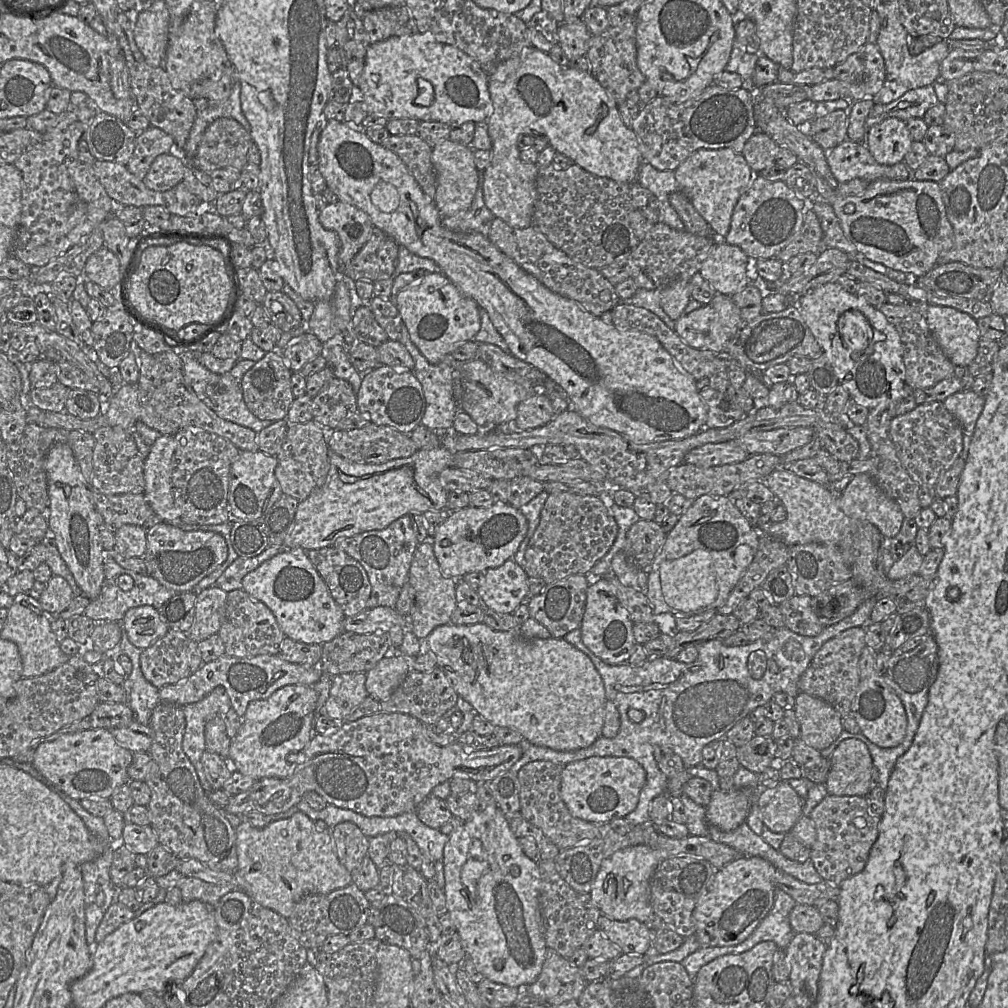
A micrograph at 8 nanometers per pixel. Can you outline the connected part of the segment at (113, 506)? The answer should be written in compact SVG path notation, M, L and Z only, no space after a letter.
M92 488L91 493L103 526L114 533L126 524L143 526L155 515L144 494L104 495Z

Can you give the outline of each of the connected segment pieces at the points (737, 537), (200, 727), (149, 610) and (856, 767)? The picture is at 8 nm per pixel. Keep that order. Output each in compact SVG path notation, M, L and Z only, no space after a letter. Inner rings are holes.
M703 495L695 499L666 535L665 543L653 560L648 574L646 597L653 613L672 613L676 618L717 611L723 606L748 567L759 546L760 532L741 514L727 496Z
M216 687L209 695L199 702L183 706L186 728L183 736L183 751L193 764L200 784L206 792L215 789L207 781L202 763L206 751L205 726L209 720L219 716L219 712L232 707L227 690Z
M138 606L127 610L123 618L129 641L143 650L162 638L169 628L153 606Z
M854 738L842 741L828 760L830 770L825 782L828 795L867 796L874 766L862 741Z

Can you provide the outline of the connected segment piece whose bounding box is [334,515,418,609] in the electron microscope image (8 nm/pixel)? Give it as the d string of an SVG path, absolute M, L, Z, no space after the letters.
M405 515L382 530L371 530L355 536L339 539L334 546L358 561L365 569L371 584L367 608L389 607L395 609L404 584L408 581L409 569L417 538L411 524L411 515Z

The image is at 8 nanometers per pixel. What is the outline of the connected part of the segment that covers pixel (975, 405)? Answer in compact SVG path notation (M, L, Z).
M959 391L942 401L947 411L963 428L963 434L972 436L977 420L984 408L985 396L973 391Z

